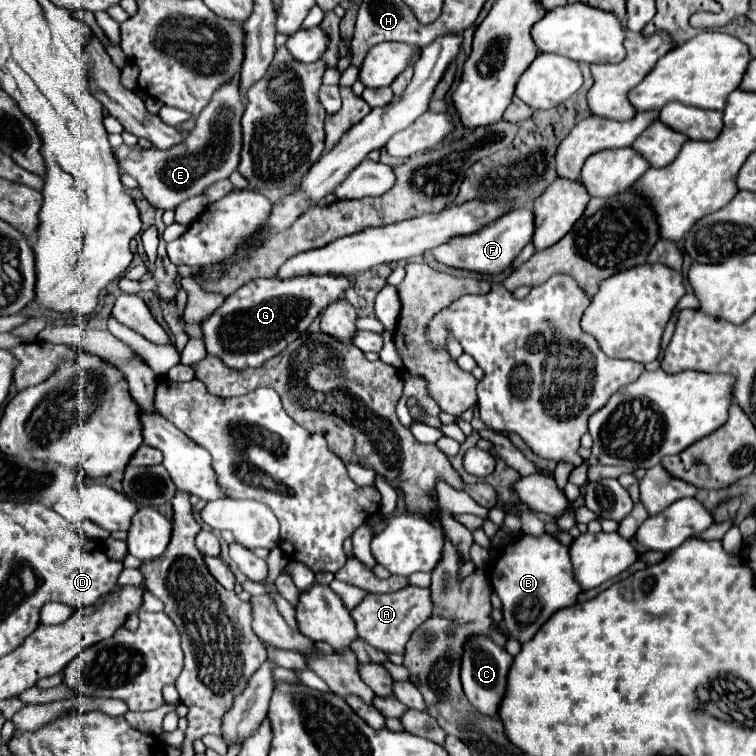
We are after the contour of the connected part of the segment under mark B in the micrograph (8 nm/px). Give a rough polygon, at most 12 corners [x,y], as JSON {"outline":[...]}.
{"outline":[[517,536],[489,580],[521,644],[577,604],[569,548]]}

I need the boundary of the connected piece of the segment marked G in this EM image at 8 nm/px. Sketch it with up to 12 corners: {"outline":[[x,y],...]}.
{"outline":[[349,276],[253,280],[203,322],[235,370],[305,334]]}

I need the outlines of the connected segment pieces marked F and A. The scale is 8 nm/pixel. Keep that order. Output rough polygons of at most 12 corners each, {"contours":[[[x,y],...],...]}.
{"contours":[[[517,208],[433,256],[453,268],[501,274],[531,242],[535,216]],[[429,588],[367,594],[351,612],[359,638],[403,654],[429,620]]]}

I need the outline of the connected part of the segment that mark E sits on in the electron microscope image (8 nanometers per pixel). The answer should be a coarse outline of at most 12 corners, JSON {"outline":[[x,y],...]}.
{"outline":[[217,88],[183,144],[115,158],[161,210],[239,166],[245,96]]}

